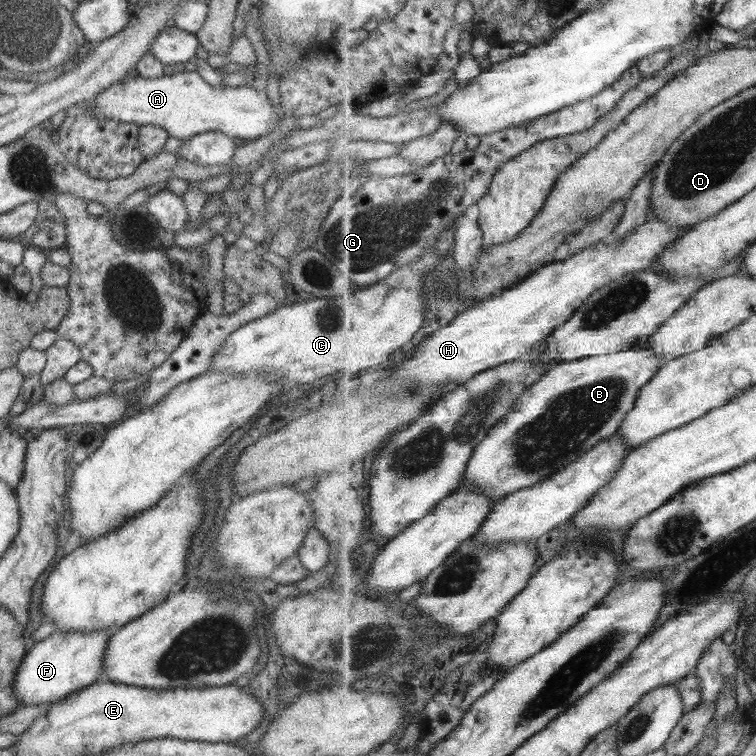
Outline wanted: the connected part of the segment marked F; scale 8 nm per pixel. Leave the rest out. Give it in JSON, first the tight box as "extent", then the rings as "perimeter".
{"extent":[12,626,121,706],"perimeter":[[[113,626],[112,628],[106,628],[106,630],[94,630],[93,632],[55,631],[48,637],[35,642],[30,651],[23,655],[13,677],[12,695],[18,700],[18,704],[29,706],[41,703],[54,703],[72,692],[90,686],[95,681],[102,680],[101,657],[104,654],[106,640],[119,627],[121,626]]]}

